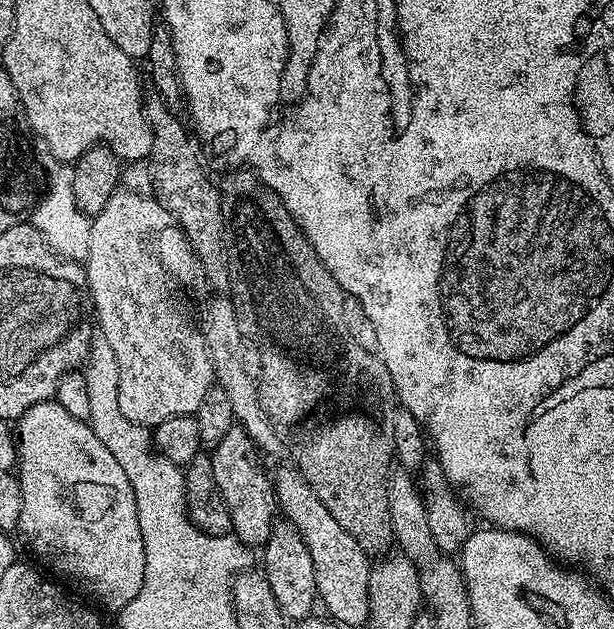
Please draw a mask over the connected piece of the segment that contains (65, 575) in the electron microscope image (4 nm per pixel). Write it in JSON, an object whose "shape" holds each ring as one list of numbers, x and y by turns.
{"shape":[[57,400,32,404,32,408,28,408,28,412,24,412,22,417,17,419,16,445,18,448,18,479,22,493,18,530,26,537,31,552,39,558,37,561,51,575,59,574,59,576,54,576,61,579,67,587,75,586,79,590,79,592,77,591,79,595,87,594,87,596,82,596,103,602,111,612,124,609,132,600,136,600,136,592,140,592,144,582,144,536,140,532,140,520,136,516,136,496,132,492,132,484,128,484,128,476,124,476,124,468,120,468,120,464,116,464,116,456,112,456,112,452,108,452,108,448,104,448,104,444,100,444,100,439,92,432,89,421,72,416,72,412,66,411]]}

